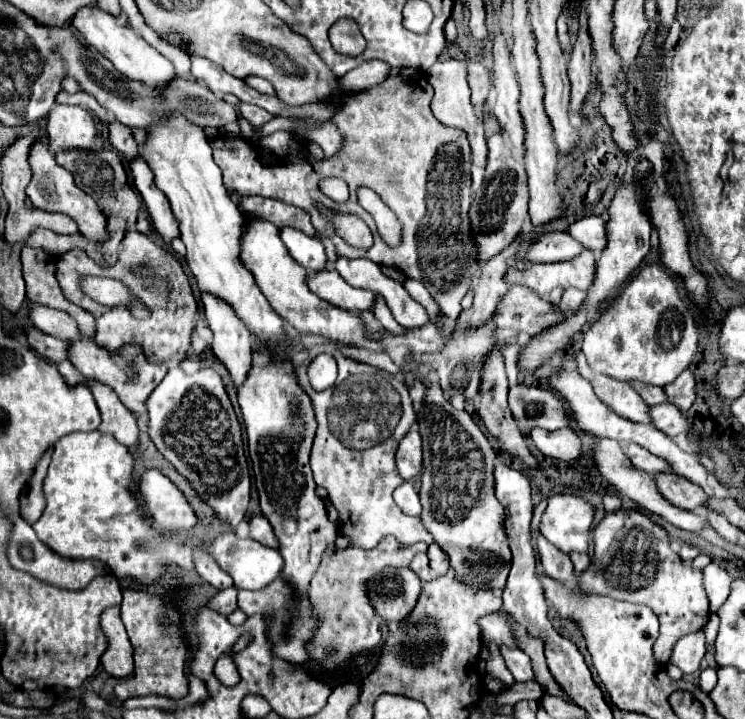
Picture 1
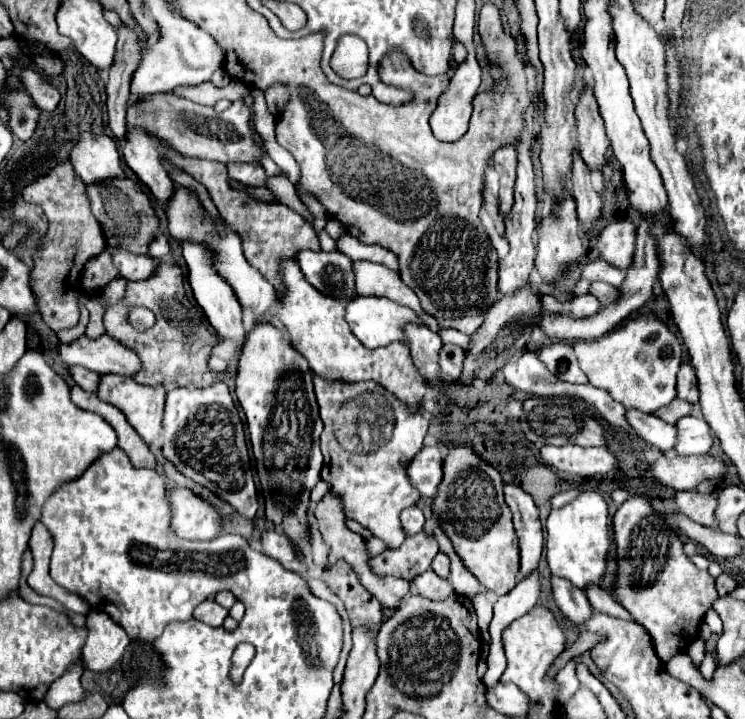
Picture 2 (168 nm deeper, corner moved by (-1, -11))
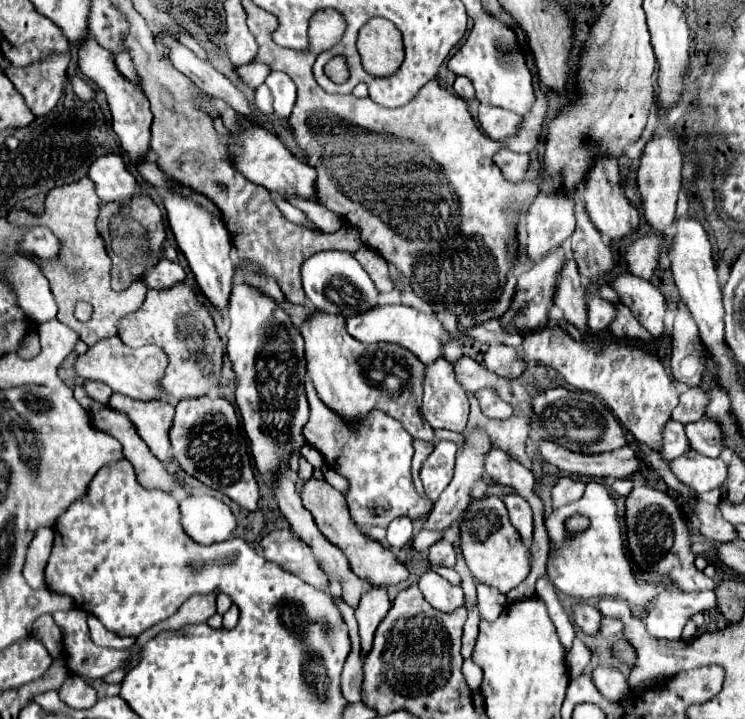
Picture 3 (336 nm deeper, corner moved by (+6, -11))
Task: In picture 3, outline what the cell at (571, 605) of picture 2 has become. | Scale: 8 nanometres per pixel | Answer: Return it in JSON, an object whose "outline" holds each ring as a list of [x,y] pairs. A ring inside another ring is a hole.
{"outline":[[[575,602],[571,616],[573,616],[573,622],[575,622],[585,634],[591,634],[591,636],[597,634],[601,614],[599,614],[599,610],[597,610],[593,604],[589,604],[589,602],[587,602],[587,604],[579,604],[579,602]]]}

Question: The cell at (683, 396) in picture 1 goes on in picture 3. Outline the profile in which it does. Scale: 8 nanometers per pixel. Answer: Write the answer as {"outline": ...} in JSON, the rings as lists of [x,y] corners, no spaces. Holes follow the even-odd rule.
{"outline":[[[679,302],[673,328],[673,350],[671,350],[673,378],[685,386],[699,386],[703,368],[705,368],[705,352],[697,324],[691,318],[687,306]]]}

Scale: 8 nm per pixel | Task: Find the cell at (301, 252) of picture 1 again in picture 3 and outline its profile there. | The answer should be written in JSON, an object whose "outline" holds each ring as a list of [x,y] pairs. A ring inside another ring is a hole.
{"outline":[[[343,250],[317,252],[315,256],[307,258],[301,264],[301,280],[303,280],[303,290],[311,300],[311,304],[315,304],[319,310],[325,312],[333,312],[333,314],[343,312],[351,316],[365,312],[377,304],[379,292],[371,282],[369,274],[361,268],[361,264],[355,260],[351,252],[343,252]]]}

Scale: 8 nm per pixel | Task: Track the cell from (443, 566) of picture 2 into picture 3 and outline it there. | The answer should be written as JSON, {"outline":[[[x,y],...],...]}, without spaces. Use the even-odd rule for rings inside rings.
{"outline":[[[439,540],[429,548],[429,564],[437,566],[453,566],[455,564],[455,550],[453,544],[447,540]]]}

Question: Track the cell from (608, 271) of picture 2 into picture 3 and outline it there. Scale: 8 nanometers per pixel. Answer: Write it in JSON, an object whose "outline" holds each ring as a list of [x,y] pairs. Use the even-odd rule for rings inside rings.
{"outline":[[[629,272],[611,278],[609,286],[653,338],[661,338],[665,334],[665,298],[657,286]]]}

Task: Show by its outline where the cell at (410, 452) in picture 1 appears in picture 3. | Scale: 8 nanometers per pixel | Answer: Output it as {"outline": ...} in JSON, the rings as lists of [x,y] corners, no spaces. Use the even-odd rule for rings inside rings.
{"outline":[[[437,442],[431,456],[421,466],[421,482],[427,496],[435,502],[451,482],[457,446],[453,442]]]}

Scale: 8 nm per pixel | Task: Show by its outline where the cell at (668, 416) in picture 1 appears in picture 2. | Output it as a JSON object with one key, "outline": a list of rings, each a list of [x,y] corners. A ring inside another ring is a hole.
{"outline":[[[686,416],[678,420],[678,454],[690,456],[690,454],[708,454],[712,448],[712,436],[710,426],[704,418],[698,416]]]}

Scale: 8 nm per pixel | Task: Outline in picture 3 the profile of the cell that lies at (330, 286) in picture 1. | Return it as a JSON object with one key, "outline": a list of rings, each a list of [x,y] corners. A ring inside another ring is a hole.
{"outline":[[[377,304],[359,316],[347,318],[347,332],[355,336],[361,344],[399,344],[413,352],[423,364],[429,364],[441,356],[441,342],[447,340],[447,330],[437,320],[435,314],[419,312],[413,306],[405,304]]]}

